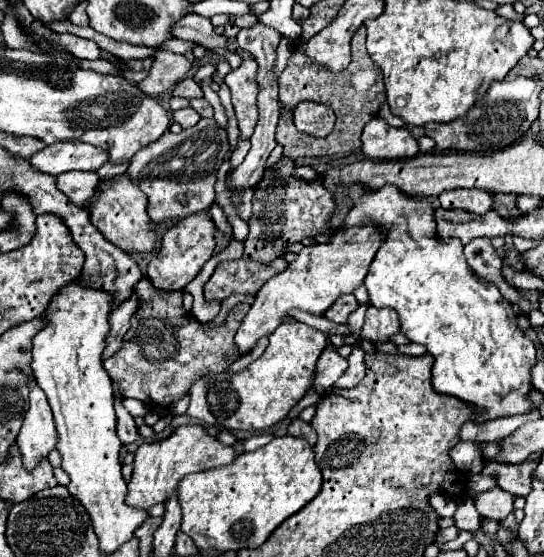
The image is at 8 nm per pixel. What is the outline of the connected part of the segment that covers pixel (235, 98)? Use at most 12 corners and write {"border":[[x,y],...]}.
{"border":[[256,61],[224,77],[230,87],[242,139],[258,121]]}

